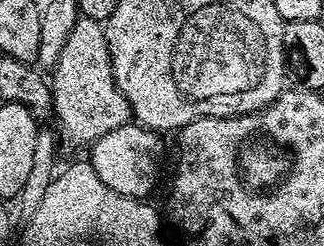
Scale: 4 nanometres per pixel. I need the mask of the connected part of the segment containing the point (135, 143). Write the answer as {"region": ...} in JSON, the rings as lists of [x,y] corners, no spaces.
{"region":[[[136,123],[115,127],[115,131],[107,131],[107,135],[92,142],[87,160],[95,167],[95,175],[99,175],[111,191],[125,199],[145,199],[157,181],[157,168],[161,165],[161,137],[158,130],[146,129]]]}

